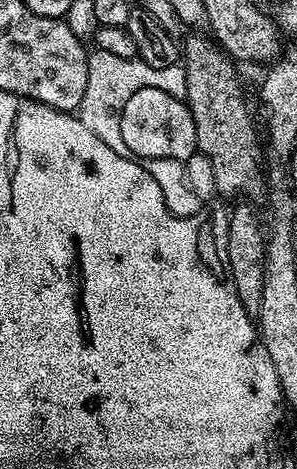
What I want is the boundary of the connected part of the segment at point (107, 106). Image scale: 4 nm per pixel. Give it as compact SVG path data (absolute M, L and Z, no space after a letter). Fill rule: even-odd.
M91 50L88 55L88 89L84 89L84 101L80 108L82 123L88 125L92 133L110 131L110 135L121 135L121 121L116 121L114 117L121 117L125 102L132 97L132 93L145 87L155 87L179 97L185 96L186 72L178 65L149 67L137 58L112 57L112 53Z

